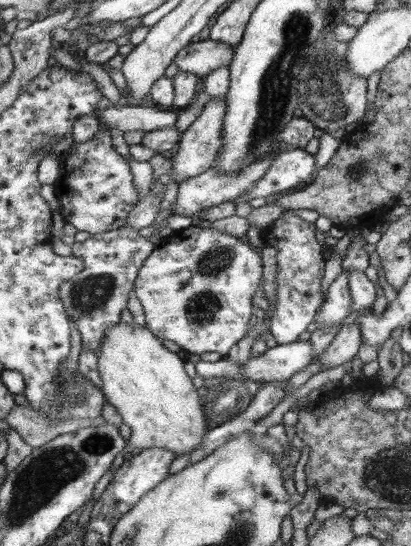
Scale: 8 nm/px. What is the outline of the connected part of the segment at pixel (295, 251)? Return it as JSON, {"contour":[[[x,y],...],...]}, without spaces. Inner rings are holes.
{"contour":[[[290,210],[282,214],[262,232],[262,240],[266,246],[276,248],[276,297],[275,309],[269,322],[269,332],[277,344],[290,344],[300,338],[302,332],[314,320],[320,304],[320,278],[324,274],[324,254],[322,244],[316,240],[314,224],[302,220]]]}

